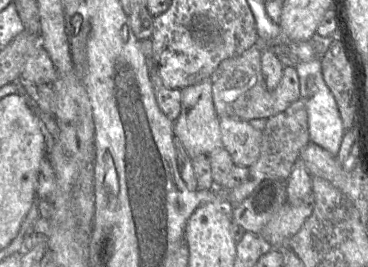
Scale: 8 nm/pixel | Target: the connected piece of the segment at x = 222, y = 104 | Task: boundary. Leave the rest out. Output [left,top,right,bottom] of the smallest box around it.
[210,46,300,121]

